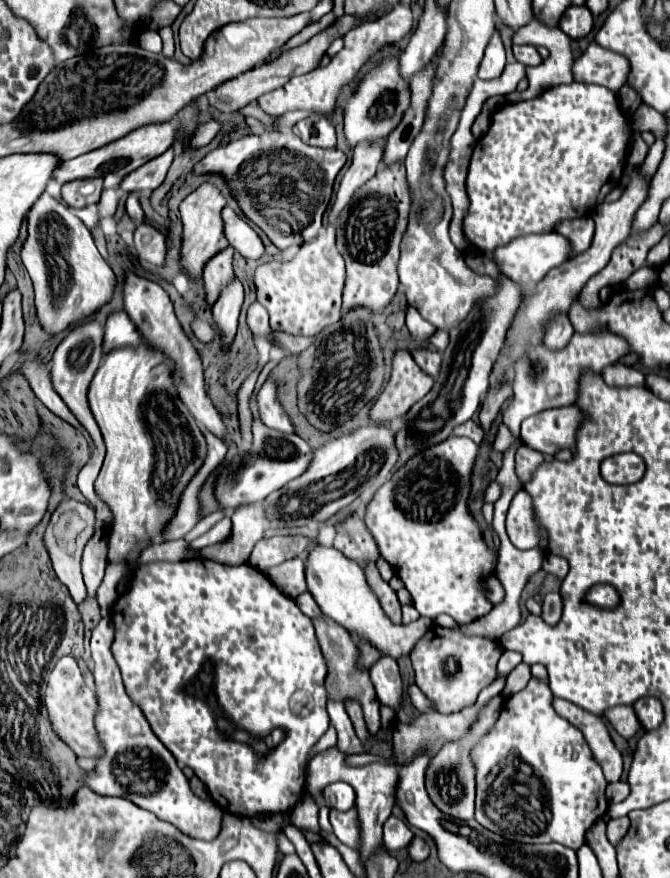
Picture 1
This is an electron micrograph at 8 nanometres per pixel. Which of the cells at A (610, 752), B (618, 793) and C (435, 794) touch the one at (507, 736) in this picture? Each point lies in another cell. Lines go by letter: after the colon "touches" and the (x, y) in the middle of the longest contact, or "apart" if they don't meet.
A: touches (583, 736)
B: touches (607, 794)
C: touches (475, 764)

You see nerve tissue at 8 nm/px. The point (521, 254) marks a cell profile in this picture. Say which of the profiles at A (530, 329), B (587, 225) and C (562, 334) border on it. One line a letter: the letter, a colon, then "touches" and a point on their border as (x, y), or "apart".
A: touches (552, 270)
B: touches (568, 239)
C: apart

